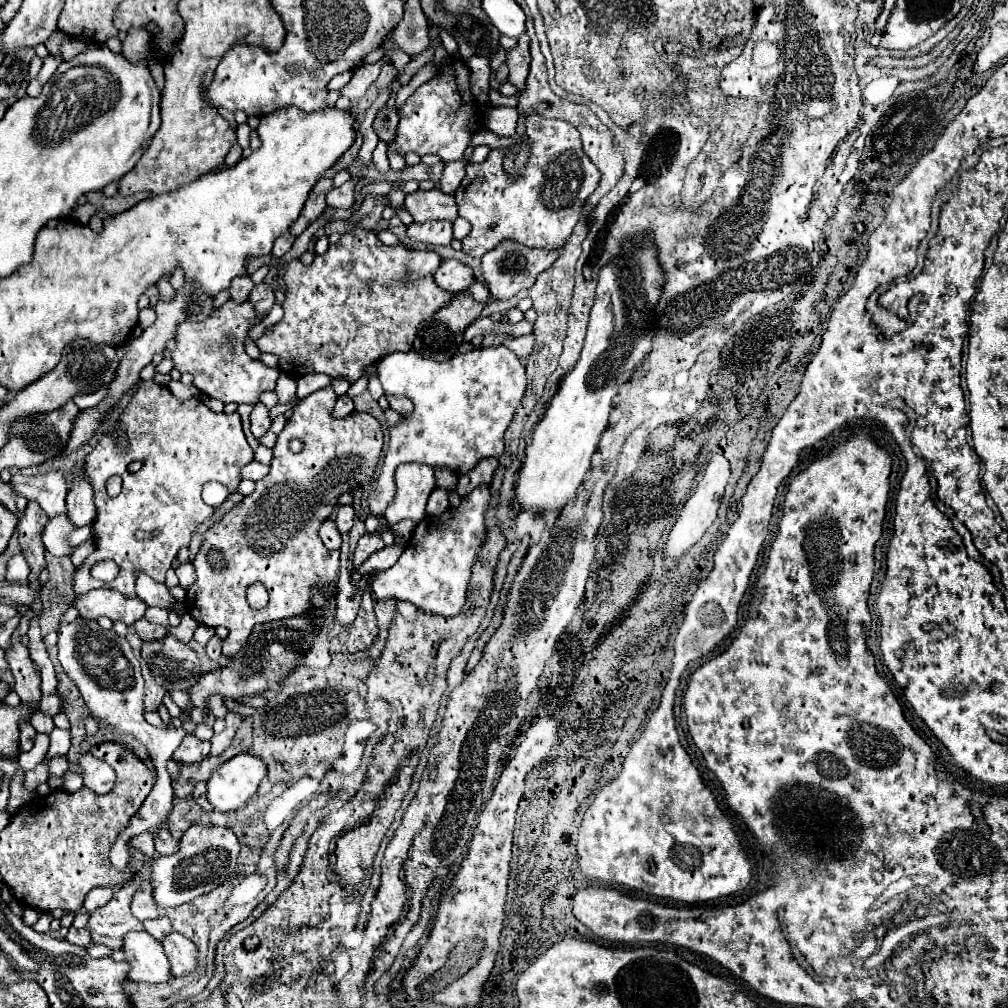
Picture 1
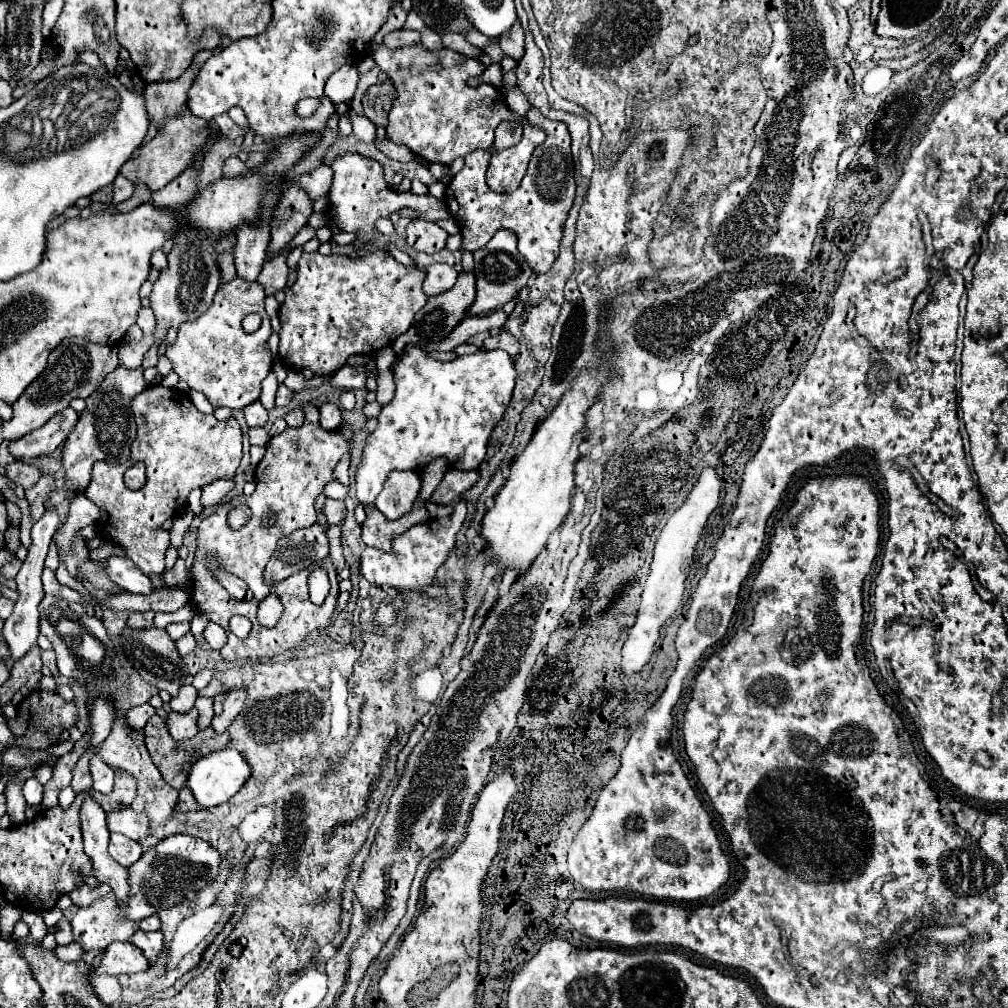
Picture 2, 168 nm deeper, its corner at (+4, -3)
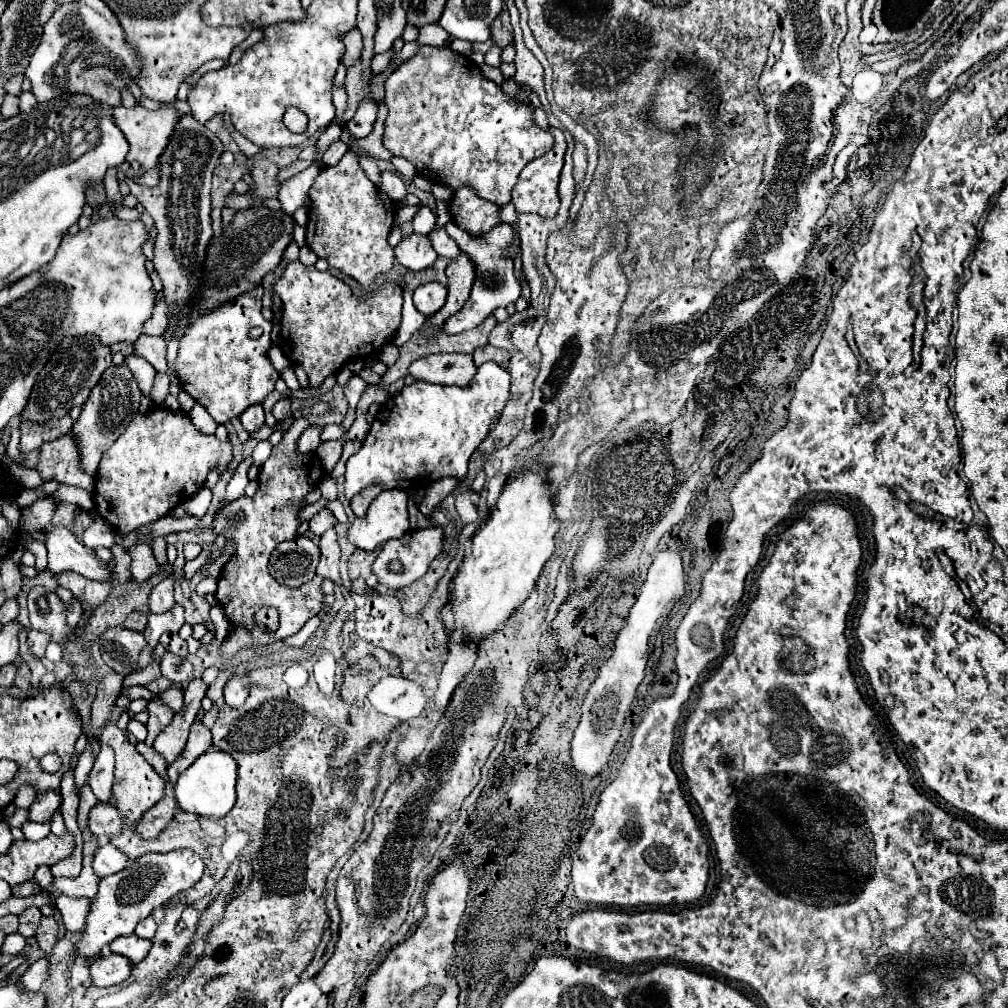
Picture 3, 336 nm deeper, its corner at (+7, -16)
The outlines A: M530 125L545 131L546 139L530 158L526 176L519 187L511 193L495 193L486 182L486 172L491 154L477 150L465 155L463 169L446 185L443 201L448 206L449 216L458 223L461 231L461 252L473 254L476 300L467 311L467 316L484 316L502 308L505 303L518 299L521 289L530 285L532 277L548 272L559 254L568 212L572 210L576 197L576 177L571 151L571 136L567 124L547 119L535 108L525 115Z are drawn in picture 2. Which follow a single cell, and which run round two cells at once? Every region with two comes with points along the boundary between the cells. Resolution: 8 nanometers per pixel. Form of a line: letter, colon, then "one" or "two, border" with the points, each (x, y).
A: two, border (472, 253), (485, 245), (499, 230), (508, 230), (515, 235), (517, 250), (534, 274)

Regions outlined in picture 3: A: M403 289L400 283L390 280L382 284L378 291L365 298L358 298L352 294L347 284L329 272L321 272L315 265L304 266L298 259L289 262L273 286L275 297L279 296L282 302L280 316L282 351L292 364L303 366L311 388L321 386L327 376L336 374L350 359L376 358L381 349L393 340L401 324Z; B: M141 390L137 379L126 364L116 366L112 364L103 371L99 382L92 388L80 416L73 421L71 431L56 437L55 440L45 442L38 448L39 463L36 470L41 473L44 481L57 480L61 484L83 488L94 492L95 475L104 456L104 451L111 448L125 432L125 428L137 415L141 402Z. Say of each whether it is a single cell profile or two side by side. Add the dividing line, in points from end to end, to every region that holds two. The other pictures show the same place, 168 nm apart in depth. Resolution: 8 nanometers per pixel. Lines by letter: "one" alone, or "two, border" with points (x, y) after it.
A: one
B: two, border (71, 431), (79, 447), (79, 458), (82, 468), (94, 475)

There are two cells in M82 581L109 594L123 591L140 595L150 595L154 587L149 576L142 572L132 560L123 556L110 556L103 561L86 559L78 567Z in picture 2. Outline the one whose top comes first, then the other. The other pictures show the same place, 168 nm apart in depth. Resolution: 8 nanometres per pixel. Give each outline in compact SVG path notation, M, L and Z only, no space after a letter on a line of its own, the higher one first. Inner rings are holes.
M110 556L102 561L113 583L119 585L123 591L140 595L150 595L154 587L149 576L142 572L132 560L123 556Z
M90 558L86 559L78 567L78 575L80 575L82 581L93 585L95 589L104 590L109 594L120 594L123 592L119 585L112 582L107 573L107 568L102 561L93 561Z

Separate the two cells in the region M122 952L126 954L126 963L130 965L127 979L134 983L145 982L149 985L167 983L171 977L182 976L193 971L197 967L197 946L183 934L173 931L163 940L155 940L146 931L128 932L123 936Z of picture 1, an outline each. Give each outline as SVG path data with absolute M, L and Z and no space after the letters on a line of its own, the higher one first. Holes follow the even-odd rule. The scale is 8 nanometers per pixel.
M146 931L128 932L123 936L122 952L126 954L126 963L130 965L130 971L127 974L127 979L134 983L145 982L149 985L167 983L171 979L171 966L164 949L161 946L161 941L153 939Z
M173 931L161 940L161 946L170 961L171 977L182 976L197 967L197 946L183 934Z

